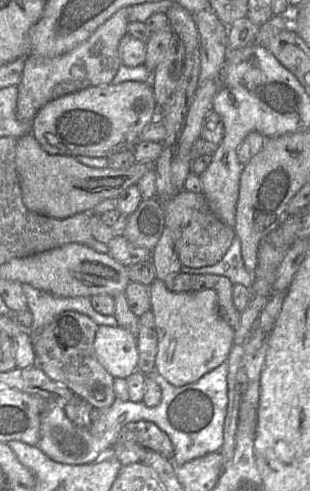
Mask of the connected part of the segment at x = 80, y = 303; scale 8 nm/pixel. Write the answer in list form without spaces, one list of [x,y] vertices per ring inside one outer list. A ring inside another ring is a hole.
[[[22,284],[22,288],[27,301],[27,309],[32,314],[32,324],[28,330],[32,338],[50,324],[56,316],[65,311],[83,313],[99,326],[118,326],[114,316],[102,315],[94,310],[90,301],[91,297],[59,297],[36,289],[30,284]]]

